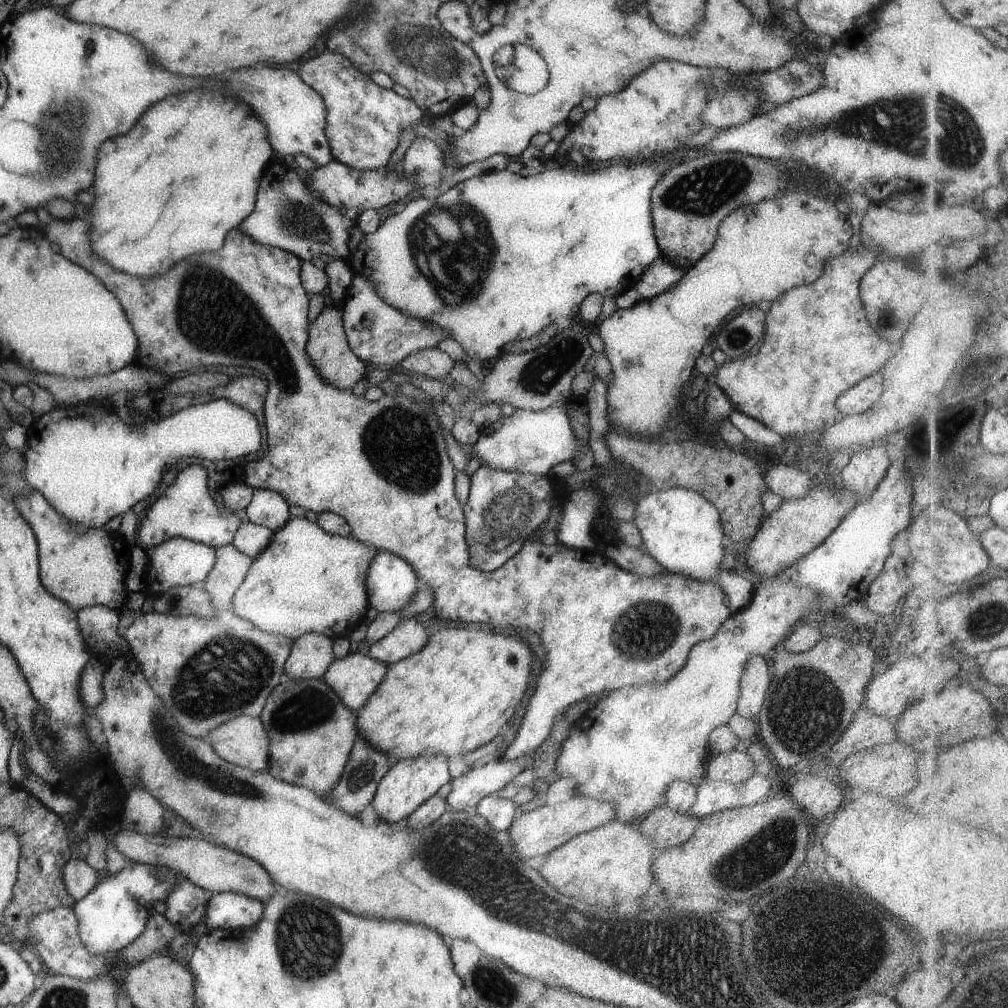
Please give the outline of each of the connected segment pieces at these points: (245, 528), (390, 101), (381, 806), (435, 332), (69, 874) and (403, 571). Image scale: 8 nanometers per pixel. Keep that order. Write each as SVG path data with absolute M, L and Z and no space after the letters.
M243 518L234 532L231 543L240 553L253 558L269 544L272 534L273 532L266 527L255 525Z
M325 50L305 60L296 72L323 99L326 110L324 135L335 161L358 171L386 165L399 142L401 130L409 126L415 128L415 136L431 139L443 152L450 149L449 140L439 138L428 126L419 125L417 120L423 112L411 97L404 98L392 89L379 87L368 74L357 70L345 55Z
M443 755L418 756L401 759L392 764L378 782L370 802L378 819L394 824L401 818L409 816L420 804L449 784L451 775L447 771L447 759Z
M355 272L351 286L346 290L342 304L342 327L346 334L347 344L365 364L376 366L393 366L399 364L410 352L435 347L437 342L448 337L446 331L438 326L425 328L427 322L409 317L401 311L389 306L374 291L374 287L363 276L363 272Z
M69 859L62 868L66 891L74 898L83 898L98 883L100 872L85 863L84 859Z
M389 551L372 556L364 579L368 606L378 613L398 611L421 584L409 563Z

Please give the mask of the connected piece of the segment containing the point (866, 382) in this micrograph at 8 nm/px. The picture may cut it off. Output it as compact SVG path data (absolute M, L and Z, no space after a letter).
M873 374L845 390L845 394L839 394L835 406L843 416L854 415L867 410L879 398L881 391L881 376Z

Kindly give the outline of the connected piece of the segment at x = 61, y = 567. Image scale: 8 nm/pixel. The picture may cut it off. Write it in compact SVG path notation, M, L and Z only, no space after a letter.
M30 489L27 498L16 496L16 506L36 535L37 571L43 588L74 611L89 605L103 605L119 613L130 597L124 585L130 546L118 534L111 536L102 528L70 523L57 514L37 490Z

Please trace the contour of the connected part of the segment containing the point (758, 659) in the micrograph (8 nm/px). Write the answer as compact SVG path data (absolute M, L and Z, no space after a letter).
M749 653L740 674L736 713L748 719L755 718L770 685L771 673L761 655Z

